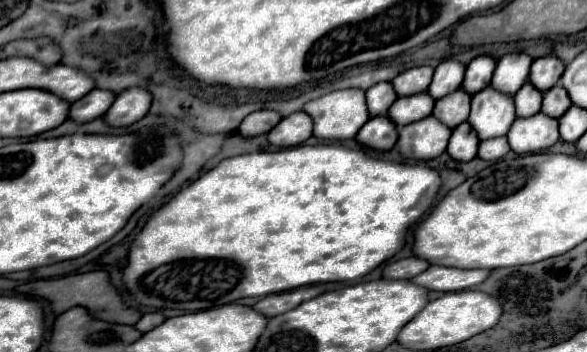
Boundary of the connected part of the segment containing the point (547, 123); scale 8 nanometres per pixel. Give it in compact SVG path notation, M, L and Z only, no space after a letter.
M537 113L533 117L515 119L507 133L507 141L511 151L523 153L537 153L549 149L559 141L559 123L553 117Z

